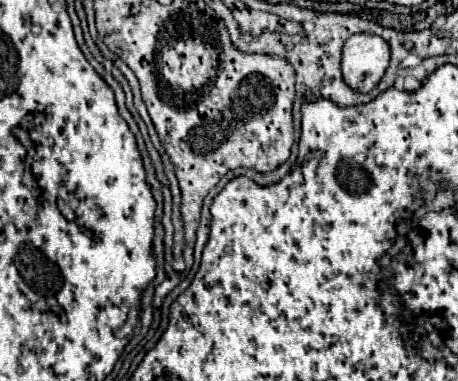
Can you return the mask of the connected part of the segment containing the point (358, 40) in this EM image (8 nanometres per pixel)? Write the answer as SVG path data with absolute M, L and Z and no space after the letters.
M353 34L343 46L343 78L359 90L369 92L383 78L391 60L389 44L375 34Z

